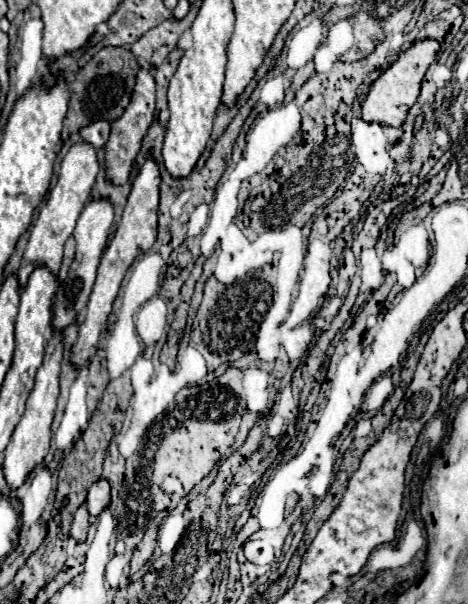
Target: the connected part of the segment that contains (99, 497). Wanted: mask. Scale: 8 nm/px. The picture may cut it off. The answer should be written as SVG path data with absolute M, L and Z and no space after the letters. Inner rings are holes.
M98 479L98 481L90 487L90 491L88 491L86 507L88 507L90 515L96 517L96 515L100 515L100 511L102 511L104 507L108 507L108 503L110 503L110 485L108 485L106 479Z

